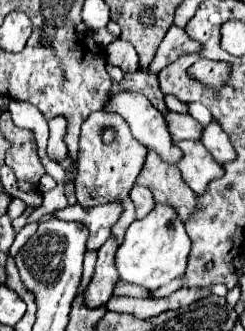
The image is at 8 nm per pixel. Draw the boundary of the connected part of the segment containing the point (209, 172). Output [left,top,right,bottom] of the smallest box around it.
[174,141,222,193]

